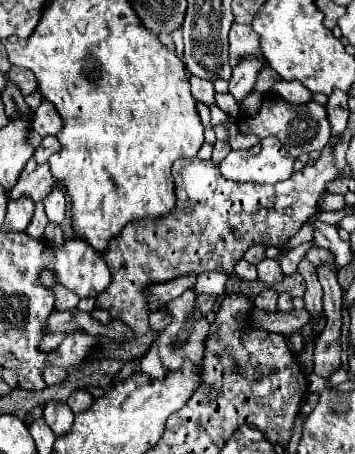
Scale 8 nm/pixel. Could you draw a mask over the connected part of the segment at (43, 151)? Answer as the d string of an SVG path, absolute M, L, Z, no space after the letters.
M46 136L46 138L42 140L42 144L34 150L34 160L36 160L38 164L44 164L44 162L48 162L48 158L50 158L54 152L58 152L58 148L60 148L60 144L58 144L56 136Z

